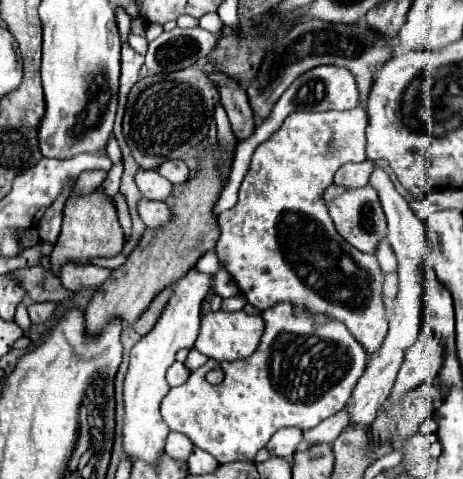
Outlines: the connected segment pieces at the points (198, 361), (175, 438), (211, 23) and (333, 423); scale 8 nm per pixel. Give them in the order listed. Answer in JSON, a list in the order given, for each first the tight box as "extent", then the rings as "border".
[{"extent":[185,349,207,371],"border":[[[191,349],[189,355],[187,355],[187,361],[185,361],[185,367],[187,367],[189,371],[195,371],[195,369],[199,369],[199,367],[205,365],[205,363],[207,363],[207,357],[205,357],[203,353],[199,353],[197,349]]]},{"extent":[165,433,193,459],"border":[[[169,433],[167,437],[167,445],[165,451],[173,457],[173,459],[187,459],[189,453],[193,449],[193,443],[183,435],[183,433]]]},{"extent":[199,13,223,35],"border":[[[209,13],[209,15],[203,15],[203,17],[199,19],[199,27],[207,29],[207,31],[211,31],[211,33],[215,33],[215,35],[219,35],[221,29],[223,29],[223,23],[221,23],[221,19],[219,19],[217,13]]]},{"extent":[301,409,349,449],"border":[[[341,409],[341,413],[335,413],[333,417],[325,419],[321,425],[305,431],[301,449],[307,449],[307,447],[319,445],[319,443],[333,443],[339,437],[339,433],[347,427],[347,421],[349,421],[349,413],[345,409]]]}]

